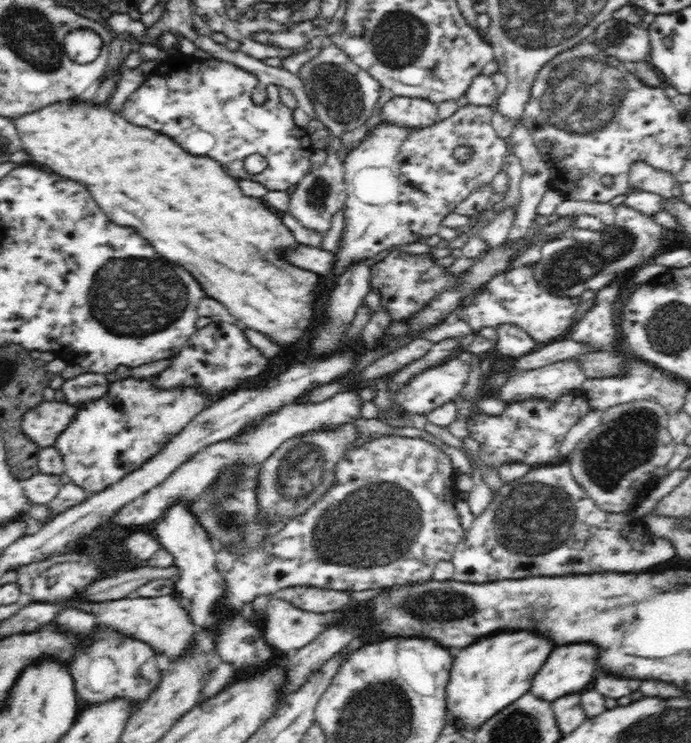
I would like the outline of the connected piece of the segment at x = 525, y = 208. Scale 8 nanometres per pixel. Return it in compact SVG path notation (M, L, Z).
M520 119L513 124L512 133L508 138L508 142L510 152L513 152L520 159L520 162L524 167L524 177L520 182L520 202L515 208L515 219L504 242L505 244L514 244L514 242L518 242L520 238L526 237L527 228L533 223L533 220L537 215L536 208L540 200L542 200L542 194L550 188L551 170L549 169L549 166L546 166L546 163L543 160L544 156L542 156L539 144L524 126L523 119Z

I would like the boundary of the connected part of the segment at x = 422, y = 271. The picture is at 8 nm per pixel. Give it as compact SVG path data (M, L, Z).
M392 249L382 261L371 263L370 286L380 291L381 306L388 310L393 322L416 316L438 294L460 286L464 273L453 276L448 273L446 267L438 265L436 260L439 254L433 253L433 255L433 257L426 253L412 255Z

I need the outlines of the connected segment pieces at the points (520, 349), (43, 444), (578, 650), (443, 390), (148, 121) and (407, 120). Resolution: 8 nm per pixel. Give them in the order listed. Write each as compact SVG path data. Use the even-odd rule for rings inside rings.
M498 325L496 332L498 340L495 349L504 357L512 357L516 360L519 356L524 356L539 346L522 327L516 325Z
M40 402L22 418L23 433L40 448L54 447L59 434L74 420L77 408L67 402Z
M586 642L554 648L552 654L548 656L546 664L542 666L542 670L534 676L530 691L534 695L538 695L538 698L550 701L551 704L553 700L560 698L560 696L584 690L592 682L592 672L596 672L600 668L598 656L600 656L600 650L592 644L586 644Z
M465 349L460 350L460 354L456 358L448 360L443 365L430 367L414 379L409 380L404 388L391 397L392 401L397 400L397 404L410 415L426 415L426 412L434 410L438 406L453 402L468 382L470 368L472 368L471 360L474 360L472 353Z
M181 54L174 59L160 62L145 78L140 87L124 102L122 117L134 125L148 127L158 133L166 134L182 149L198 156L210 156L222 162L222 168L234 178L246 178L262 183L269 191L286 191L296 186L311 172L310 155L313 148L310 133L298 127L292 117L293 109L287 107L279 97L277 85L267 86L267 98L263 104L252 101L252 92L258 86L258 77L235 64L218 59L201 59ZM250 154L266 156L266 170L260 174L248 174L242 160Z
M393 97L382 107L380 118L402 127L425 127L439 120L438 105L428 99Z

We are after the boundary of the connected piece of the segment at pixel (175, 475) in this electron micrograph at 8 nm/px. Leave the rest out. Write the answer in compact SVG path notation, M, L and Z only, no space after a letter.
M354 390L341 391L328 400L324 400L324 402L318 402L318 404L306 403L305 401L286 404L280 410L272 413L260 426L240 434L238 438L206 446L202 452L194 454L186 462L183 462L158 486L152 487L142 496L138 496L126 504L124 508L118 510L118 513L115 513L115 516L107 522L122 527L140 526L154 522L162 518L164 512L174 503L187 503L202 494L215 482L216 476L220 474L222 469L230 465L260 465L286 440L314 429L335 429L342 423L354 423L355 419L362 418L360 410L362 410L362 398L358 397Z

